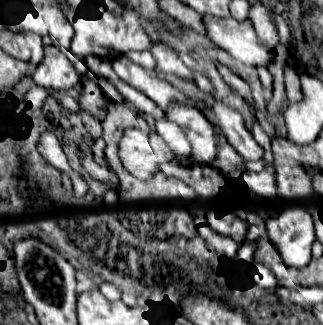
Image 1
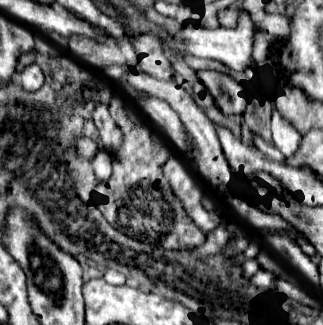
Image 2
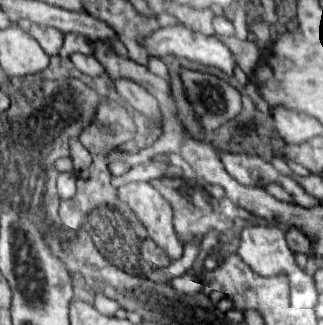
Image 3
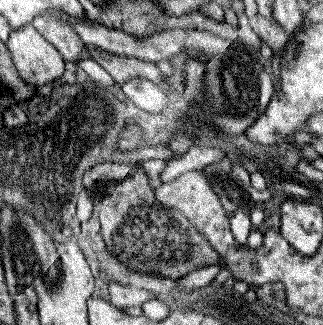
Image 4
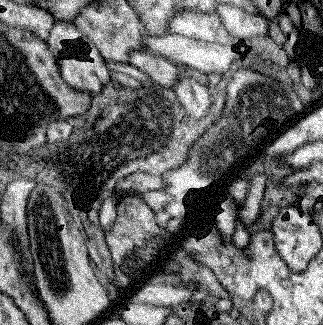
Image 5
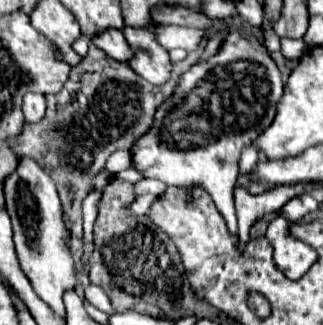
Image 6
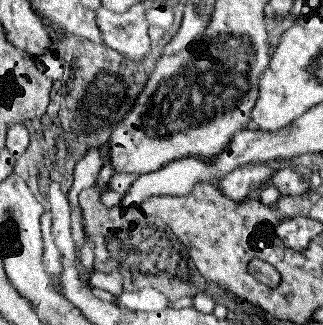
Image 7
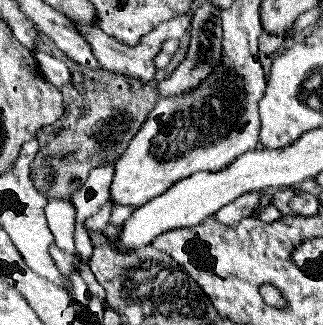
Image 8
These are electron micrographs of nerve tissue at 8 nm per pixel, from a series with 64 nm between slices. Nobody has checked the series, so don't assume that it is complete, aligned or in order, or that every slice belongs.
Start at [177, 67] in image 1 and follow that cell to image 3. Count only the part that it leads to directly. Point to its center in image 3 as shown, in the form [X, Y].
[101, 0]

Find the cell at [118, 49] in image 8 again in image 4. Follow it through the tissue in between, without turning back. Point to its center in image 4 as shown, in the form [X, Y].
[144, 93]

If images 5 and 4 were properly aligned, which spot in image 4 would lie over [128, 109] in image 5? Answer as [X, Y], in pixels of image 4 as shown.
[74, 96]

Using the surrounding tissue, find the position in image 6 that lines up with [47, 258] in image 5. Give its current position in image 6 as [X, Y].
[29, 243]

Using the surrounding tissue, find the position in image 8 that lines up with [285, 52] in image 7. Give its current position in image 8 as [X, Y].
[278, 80]

